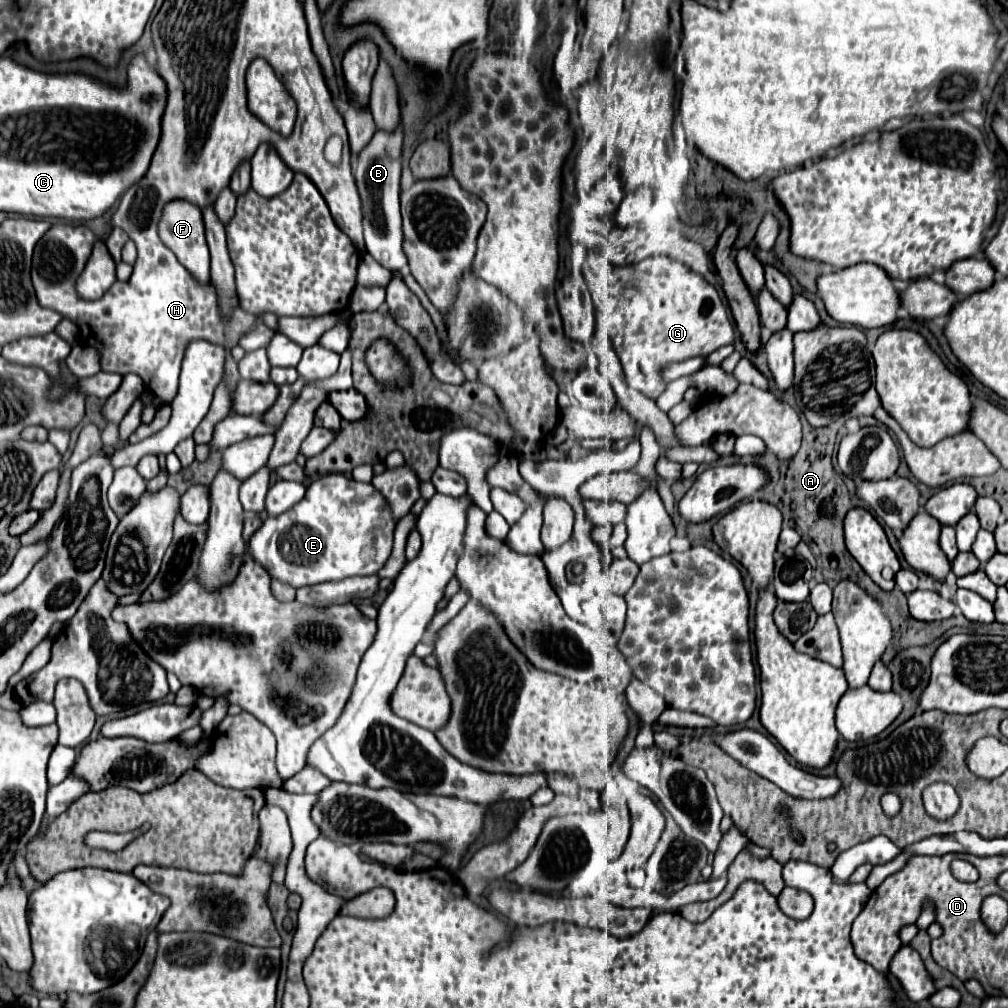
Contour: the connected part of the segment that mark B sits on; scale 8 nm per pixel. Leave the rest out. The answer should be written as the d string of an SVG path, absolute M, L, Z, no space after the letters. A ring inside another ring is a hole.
M401 126L393 134L385 134L381 130L375 132L373 140L361 152L361 158L353 164L353 176L357 180L359 196L363 202L363 228L365 228L365 244L367 252L389 270L403 270L407 266L407 256L403 250L403 226L399 212L399 178L401 178L401 142L403 130Z

